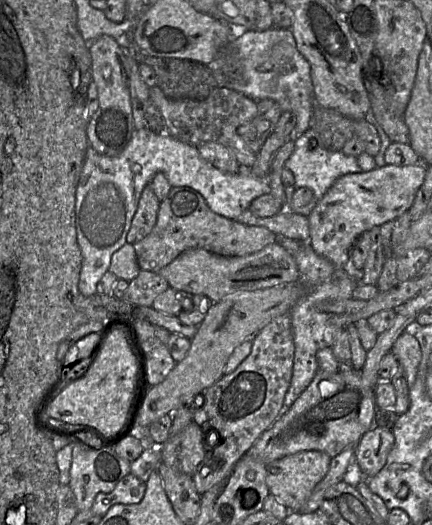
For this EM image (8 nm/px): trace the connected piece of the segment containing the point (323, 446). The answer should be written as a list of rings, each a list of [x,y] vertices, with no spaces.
[[[319,371],[290,408],[260,436],[243,457],[267,465],[291,454],[317,450],[333,458],[343,450],[356,446],[361,437],[372,429],[376,409],[374,388],[366,384],[361,371]]]

